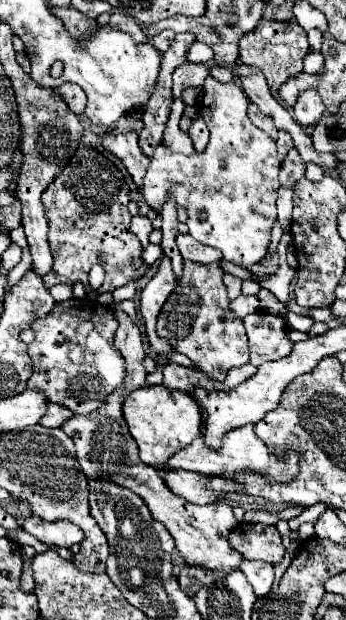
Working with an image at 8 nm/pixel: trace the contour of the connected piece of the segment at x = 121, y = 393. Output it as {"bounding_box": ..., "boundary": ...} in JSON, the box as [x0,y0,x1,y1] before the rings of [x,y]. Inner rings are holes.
{"bounding_box":[62,308,244,570],"boundary":[[[114,308],[113,311],[114,318],[118,320],[114,346],[122,352],[122,356],[126,360],[126,378],[124,378],[124,386],[114,390],[96,412],[88,414],[88,416],[72,416],[70,420],[64,422],[66,426],[62,426],[62,430],[74,440],[76,460],[80,462],[80,468],[84,470],[84,474],[88,478],[112,480],[112,482],[136,492],[150,508],[152,518],[162,522],[166,526],[166,530],[174,536],[176,548],[182,554],[186,564],[204,564],[204,566],[216,568],[216,570],[238,568],[240,562],[244,560],[244,556],[240,556],[240,552],[236,552],[228,544],[228,536],[230,536],[232,528],[238,524],[232,514],[232,506],[228,506],[224,502],[198,506],[198,504],[186,502],[184,498],[172,496],[172,492],[168,492],[168,488],[164,488],[164,482],[160,480],[158,472],[152,466],[142,464],[142,460],[138,456],[136,442],[132,440],[128,426],[124,424],[122,402],[132,390],[146,384],[146,370],[142,366],[142,358],[146,354],[142,348],[142,336],[140,336],[138,326],[120,308]]]}

